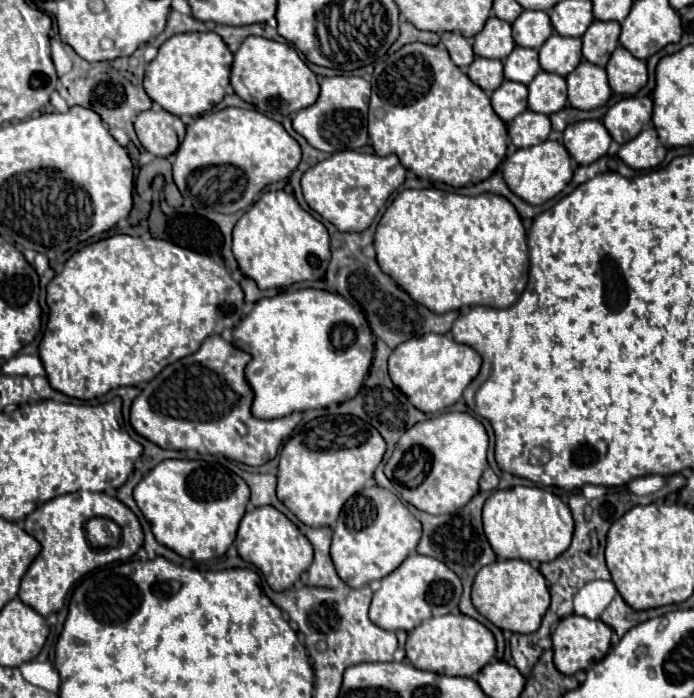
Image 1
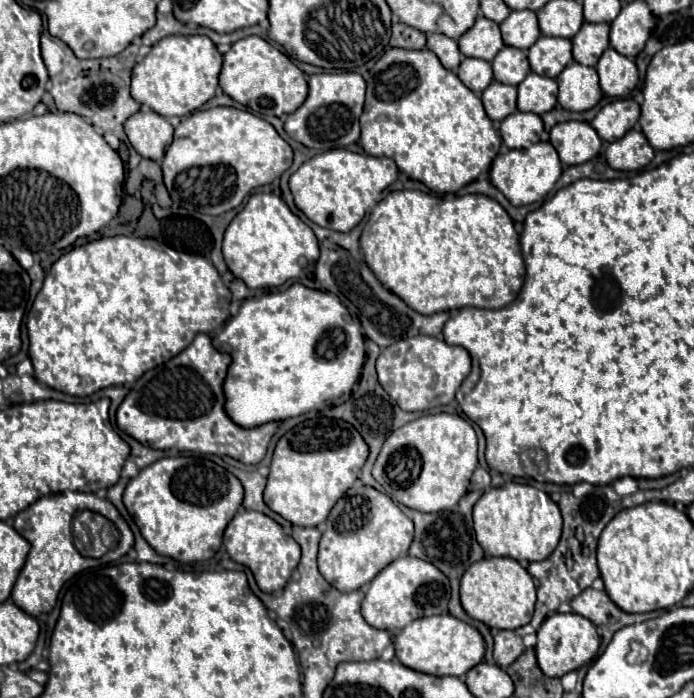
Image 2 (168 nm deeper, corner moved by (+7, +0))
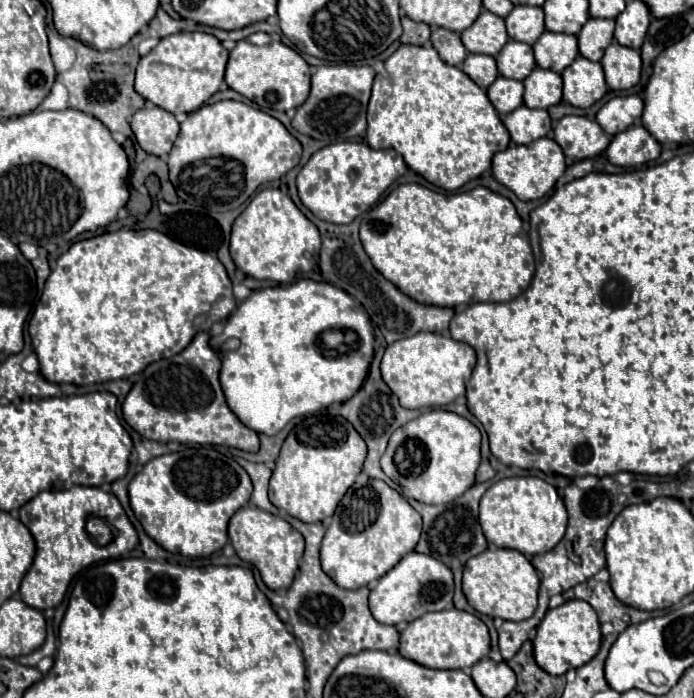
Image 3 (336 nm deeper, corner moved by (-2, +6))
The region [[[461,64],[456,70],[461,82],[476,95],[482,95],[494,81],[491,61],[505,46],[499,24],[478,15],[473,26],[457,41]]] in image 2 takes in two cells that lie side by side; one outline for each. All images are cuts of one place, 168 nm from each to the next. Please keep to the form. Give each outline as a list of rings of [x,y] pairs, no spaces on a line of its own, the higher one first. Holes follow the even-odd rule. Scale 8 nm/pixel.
[[[480,14],[473,26],[460,36],[457,45],[462,57],[480,58],[489,63],[505,46],[499,24]]]
[[[462,57],[456,73],[461,82],[476,95],[482,95],[487,86],[494,81],[491,63],[480,58]]]

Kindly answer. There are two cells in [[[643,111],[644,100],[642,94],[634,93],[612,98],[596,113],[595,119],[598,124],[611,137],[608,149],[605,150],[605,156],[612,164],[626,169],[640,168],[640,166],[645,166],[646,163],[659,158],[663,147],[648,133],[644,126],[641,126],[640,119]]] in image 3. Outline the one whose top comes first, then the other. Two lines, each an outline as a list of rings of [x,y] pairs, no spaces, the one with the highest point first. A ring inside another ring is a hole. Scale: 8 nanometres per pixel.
[[[628,94],[628,96],[616,96],[606,102],[595,119],[602,130],[610,137],[624,132],[634,123],[640,122],[644,111],[644,100],[642,94]]]
[[[637,122],[624,132],[611,137],[605,156],[616,166],[626,169],[640,168],[646,163],[657,160],[662,148],[648,130]]]

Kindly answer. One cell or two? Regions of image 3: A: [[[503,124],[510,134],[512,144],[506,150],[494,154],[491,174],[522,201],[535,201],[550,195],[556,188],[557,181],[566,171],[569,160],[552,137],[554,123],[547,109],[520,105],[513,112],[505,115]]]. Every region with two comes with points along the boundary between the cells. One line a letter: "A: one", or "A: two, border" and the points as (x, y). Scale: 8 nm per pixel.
A: two, border (551, 136), (542, 136), (529, 143), (512, 144)

